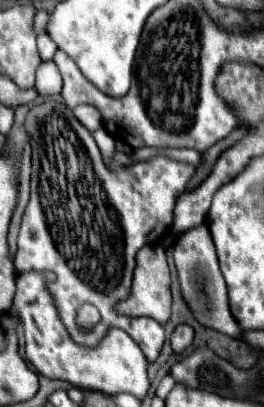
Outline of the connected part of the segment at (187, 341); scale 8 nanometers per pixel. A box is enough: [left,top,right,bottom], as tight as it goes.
[171,325,193,351]

